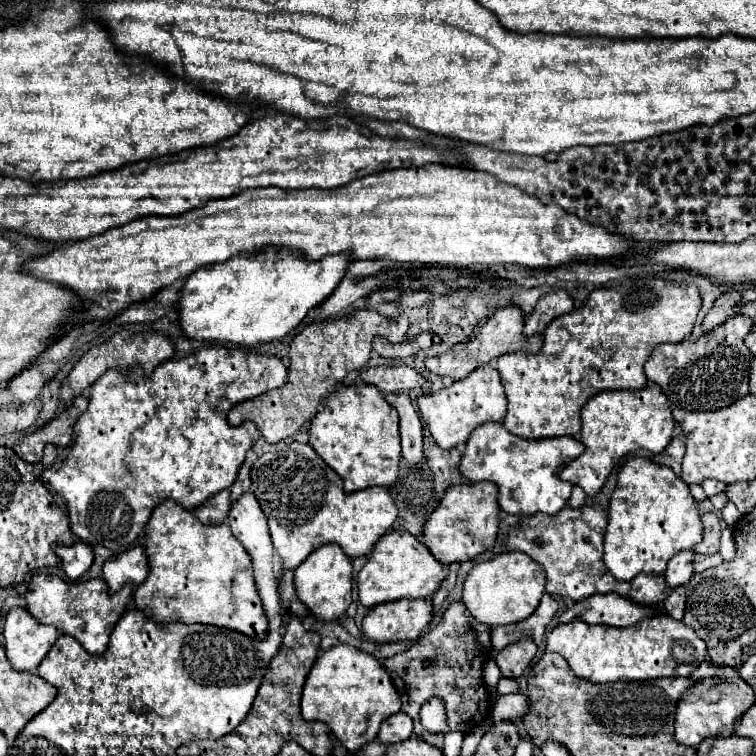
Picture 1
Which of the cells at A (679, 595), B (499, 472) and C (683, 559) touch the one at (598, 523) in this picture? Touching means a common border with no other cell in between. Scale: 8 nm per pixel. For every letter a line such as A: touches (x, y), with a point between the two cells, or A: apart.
A: apart
B: touches (544, 513)
C: apart

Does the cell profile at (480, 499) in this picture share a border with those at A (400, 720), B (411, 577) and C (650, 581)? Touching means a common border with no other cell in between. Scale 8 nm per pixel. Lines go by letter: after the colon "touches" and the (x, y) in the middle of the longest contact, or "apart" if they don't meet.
A: apart
B: touches (433, 555)
C: apart

